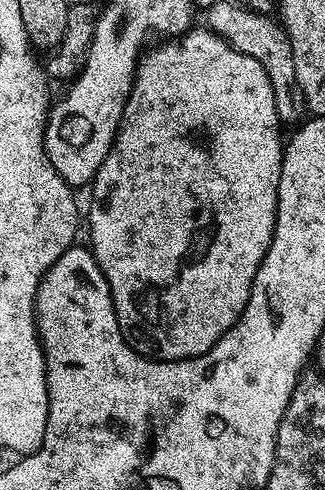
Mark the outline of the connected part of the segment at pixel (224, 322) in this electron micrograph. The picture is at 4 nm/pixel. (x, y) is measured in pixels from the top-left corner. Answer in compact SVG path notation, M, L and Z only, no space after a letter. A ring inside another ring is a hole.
M208 28L191 29L175 41L163 43L140 56L136 67L135 83L127 98L122 119L115 135L115 143L98 170L97 180L91 185L93 197L89 209L91 255L100 268L114 298L115 316L125 341L135 352L158 361L168 358L195 358L205 354L222 337L227 328L239 319L248 297L256 271L263 263L275 234L277 189L282 177L283 137L279 135L277 94L264 67L255 59L242 54ZM115 160L115 187L103 187L100 182L110 171Z

